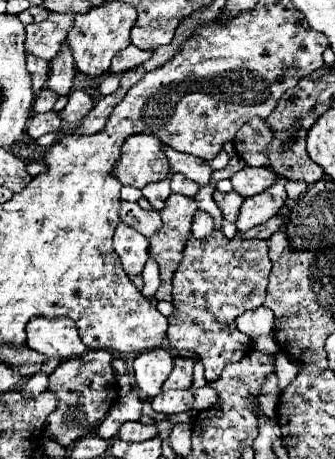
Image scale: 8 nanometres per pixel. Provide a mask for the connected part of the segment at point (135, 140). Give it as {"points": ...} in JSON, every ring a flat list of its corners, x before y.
{"points":[[133,134,121,146,121,158,115,162,113,178,121,184,143,188,149,182,169,176,169,162,161,154,161,140,149,134]]}

